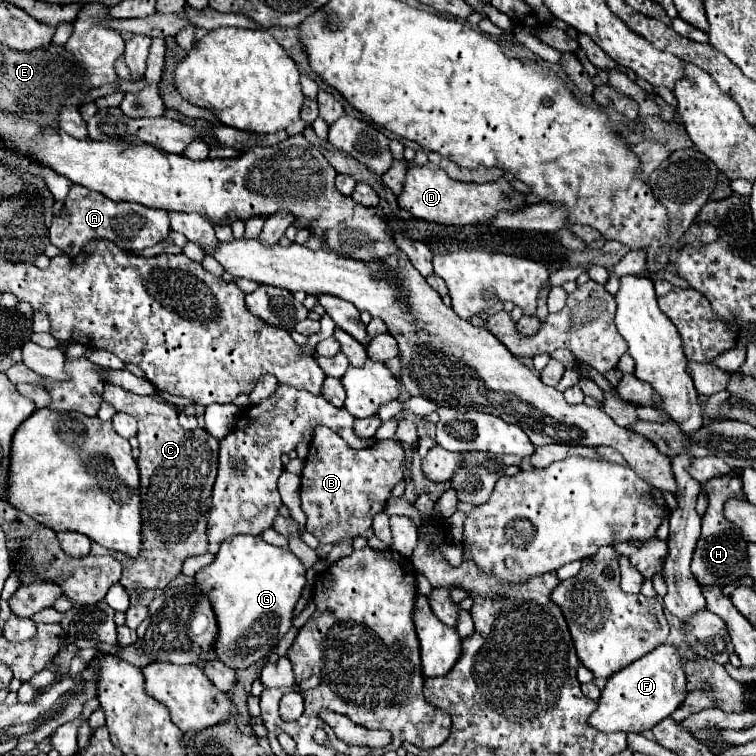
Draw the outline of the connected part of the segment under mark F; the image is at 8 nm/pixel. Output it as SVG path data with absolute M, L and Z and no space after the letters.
M660 645L638 661L614 673L598 699L596 711L588 717L588 725L604 733L646 731L676 711L686 699L686 675L680 665L680 651L672 645Z

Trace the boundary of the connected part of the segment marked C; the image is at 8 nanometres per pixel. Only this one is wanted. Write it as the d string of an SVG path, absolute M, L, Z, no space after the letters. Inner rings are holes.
M106 383L104 385L104 401L110 403L116 411L124 411L124 413L130 413L136 421L138 421L138 449L140 449L140 455L138 455L138 471L140 471L140 489L142 489L142 521L148 521L148 549L142 549L142 553L138 557L126 557L122 555L120 551L110 551L106 547L100 547L96 543L92 543L92 549L90 553L92 555L112 555L114 559L118 559L122 563L122 585L126 589L164 589L168 587L168 583L180 575L182 571L182 563L186 557L190 555L202 555L208 551L208 537L206 537L206 523L208 523L208 511L210 511L210 505L212 505L212 485L214 485L214 479L216 479L216 471L218 471L218 439L214 439L206 429L200 429L196 427L194 431L186 431L178 425L178 409L158 397L142 397L142 395L136 395L132 391L126 391L122 387L116 387L116 385L110 385Z

